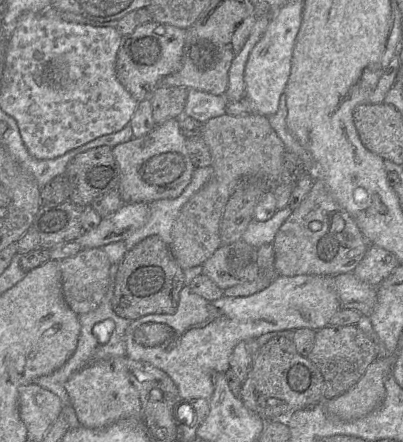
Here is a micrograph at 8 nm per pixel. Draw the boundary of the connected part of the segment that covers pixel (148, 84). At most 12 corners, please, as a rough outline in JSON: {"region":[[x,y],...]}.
{"region":[[153,20],[123,36],[119,82],[149,99],[182,63],[186,29]]}

